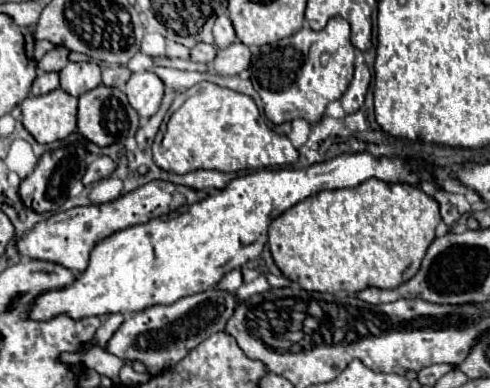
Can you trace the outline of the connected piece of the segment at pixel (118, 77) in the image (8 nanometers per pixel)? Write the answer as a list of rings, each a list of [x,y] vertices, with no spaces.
[[[109,65],[107,69],[103,69],[103,85],[105,87],[117,87],[123,89],[127,79],[129,79],[131,71],[123,65]]]

